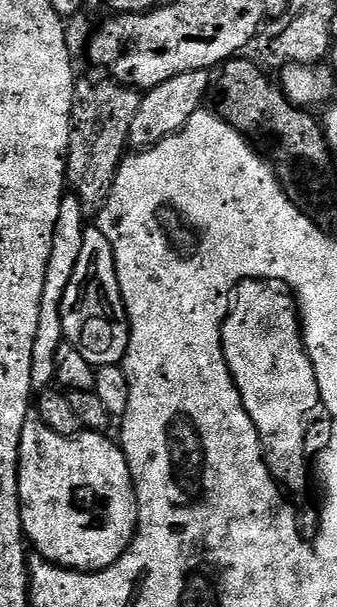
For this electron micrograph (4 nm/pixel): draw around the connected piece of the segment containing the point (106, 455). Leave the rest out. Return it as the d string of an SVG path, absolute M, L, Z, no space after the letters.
M28 417L21 433L21 445L19 446L19 508L21 509L21 521L23 522L23 534L26 542L37 550L38 558L45 559L49 563L55 563L58 567L68 567L71 571L104 571L109 565L113 565L129 549L131 542L135 540L135 530L139 528L139 506L135 496L135 482L131 476L131 470L127 464L127 458L122 446L115 443L106 434L97 431L84 430L73 437L61 437L61 433L53 433L37 417Z

